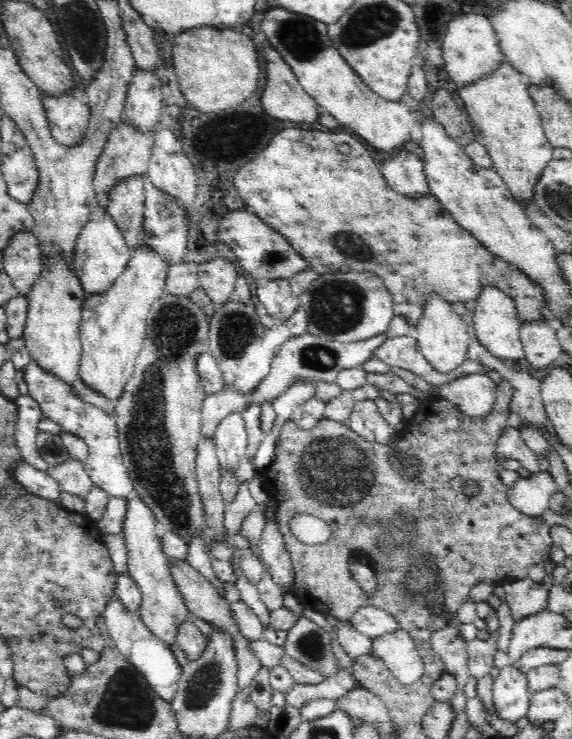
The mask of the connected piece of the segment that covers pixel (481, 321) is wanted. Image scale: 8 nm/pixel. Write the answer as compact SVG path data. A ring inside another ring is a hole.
M484 286L478 292L476 298L476 310L474 310L474 327L477 340L485 346L494 356L502 360L513 360L518 362L525 354L521 339L521 321L518 318L518 309L514 299L506 294L501 288L495 286Z

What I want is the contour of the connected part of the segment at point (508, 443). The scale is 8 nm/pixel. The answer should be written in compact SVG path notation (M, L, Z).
M507 426L503 430L496 444L495 458L496 461L504 460L504 458L514 459L531 473L539 471L539 461L536 453L524 443L520 431L514 427Z

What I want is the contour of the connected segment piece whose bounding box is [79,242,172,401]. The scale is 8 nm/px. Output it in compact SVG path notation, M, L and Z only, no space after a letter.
M142 242L132 250L126 270L108 290L94 292L85 298L79 333L83 350L79 377L110 400L118 400L132 378L136 359L146 338L152 303L166 294L167 272L171 265L170 261L156 255L150 245Z

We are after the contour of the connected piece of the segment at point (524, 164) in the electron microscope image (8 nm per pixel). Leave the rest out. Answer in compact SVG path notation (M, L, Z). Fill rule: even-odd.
M506 61L491 75L463 86L461 89L458 88L458 92L465 104L466 112L472 118L472 124L481 132L480 141L489 152L493 162L492 168L503 178L516 201L534 204L536 202L536 184L540 182L540 176L546 165L553 159L554 146L546 136L524 75Z

